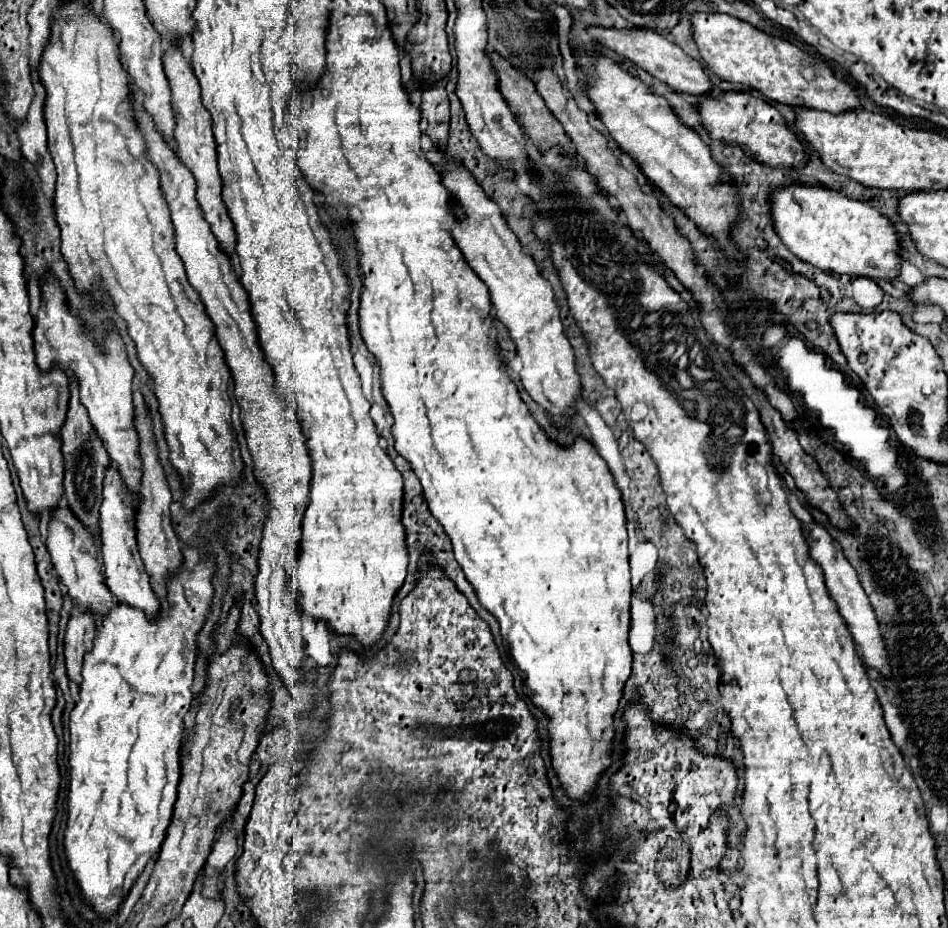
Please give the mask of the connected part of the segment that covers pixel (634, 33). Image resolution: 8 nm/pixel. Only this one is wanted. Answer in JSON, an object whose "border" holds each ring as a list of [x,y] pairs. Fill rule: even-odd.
{"border":[[[589,26],[587,34],[591,38],[595,38],[597,42],[601,42],[603,46],[615,50],[619,56],[625,56],[627,60],[635,62],[639,68],[643,68],[649,74],[653,74],[655,78],[659,78],[675,92],[687,92],[693,96],[711,92],[711,82],[709,82],[709,76],[705,74],[703,66],[697,60],[693,60],[691,56],[687,56],[675,42],[671,42],[663,34],[657,34],[655,30],[641,30],[641,28],[619,30],[619,28],[605,28],[605,26]]]}

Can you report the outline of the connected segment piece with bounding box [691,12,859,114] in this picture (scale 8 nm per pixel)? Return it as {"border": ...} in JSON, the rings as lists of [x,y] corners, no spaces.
{"border":[[[693,12],[691,30],[699,54],[709,70],[727,82],[745,84],[763,92],[769,100],[789,106],[807,106],[833,114],[859,108],[853,88],[847,82],[837,80],[825,62],[805,54],[801,48],[783,38],[765,34],[745,20],[721,12]]]}

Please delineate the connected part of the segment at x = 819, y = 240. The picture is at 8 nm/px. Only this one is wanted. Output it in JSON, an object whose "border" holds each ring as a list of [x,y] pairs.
{"border":[[[789,184],[769,192],[773,230],[803,262],[837,274],[891,280],[899,274],[899,236],[891,222],[867,202],[847,198],[825,186]]]}

